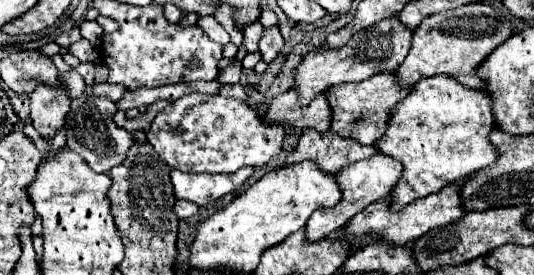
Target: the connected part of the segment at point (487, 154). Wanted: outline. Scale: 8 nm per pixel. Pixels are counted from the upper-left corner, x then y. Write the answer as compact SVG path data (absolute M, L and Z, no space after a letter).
M431 76L413 84L409 94L391 108L387 130L375 142L377 154L391 156L403 164L403 174L391 190L389 210L403 210L409 202L491 166L495 148L491 148L487 134L493 126L491 106L483 92L463 88L449 76Z

